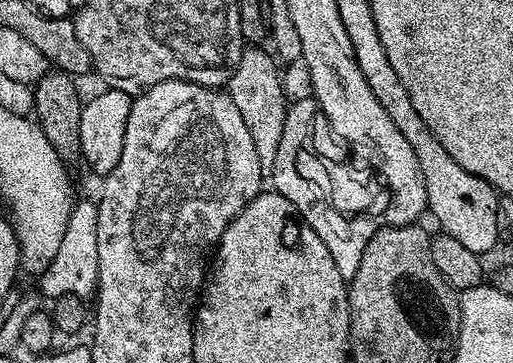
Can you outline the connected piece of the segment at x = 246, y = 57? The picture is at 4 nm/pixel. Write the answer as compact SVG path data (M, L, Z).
M265 48L245 49L249 50L243 51L237 67L235 65L232 67L227 93L235 108L239 108L239 116L243 116L243 124L247 124L247 132L251 132L251 140L255 143L255 153L259 155L262 171L269 172L275 164L275 156L279 156L279 140L283 137L287 99L289 102L298 102L313 97L311 72L305 62L298 60L284 67L285 75L281 78L282 67L268 49L267 51L261 50Z

